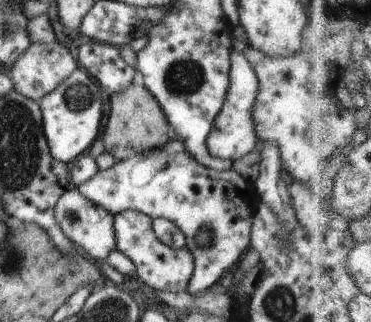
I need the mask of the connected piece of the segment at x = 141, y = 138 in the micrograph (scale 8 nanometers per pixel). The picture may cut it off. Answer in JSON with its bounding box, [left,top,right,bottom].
[100,82,172,160]

